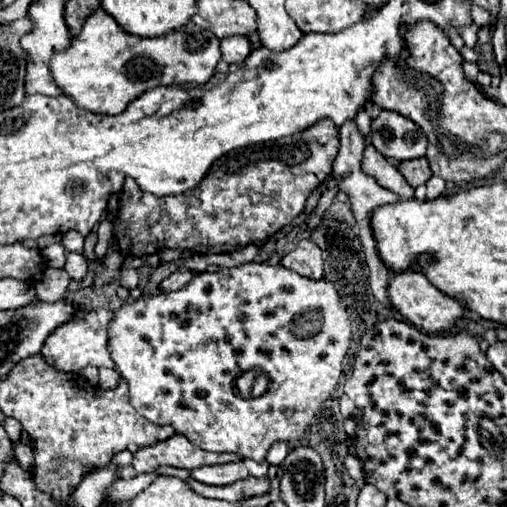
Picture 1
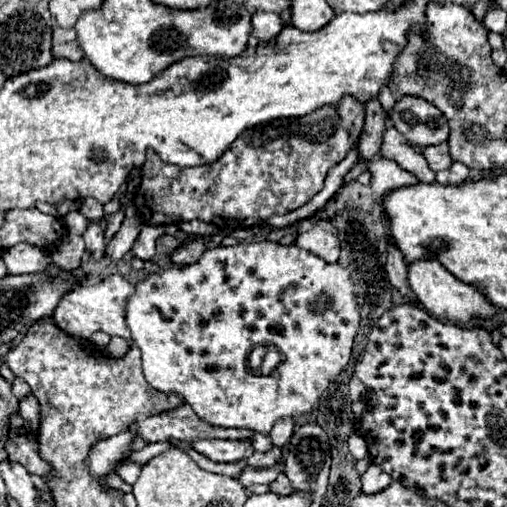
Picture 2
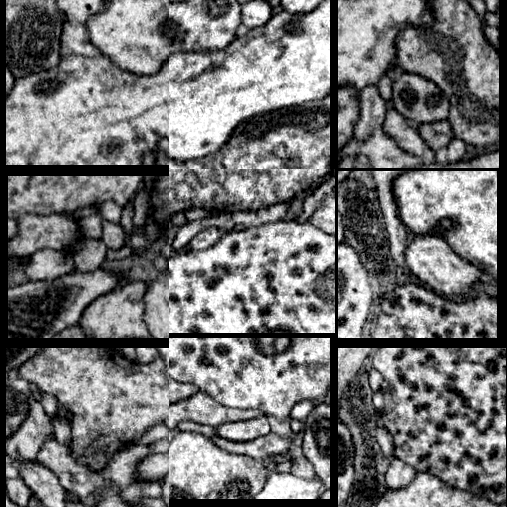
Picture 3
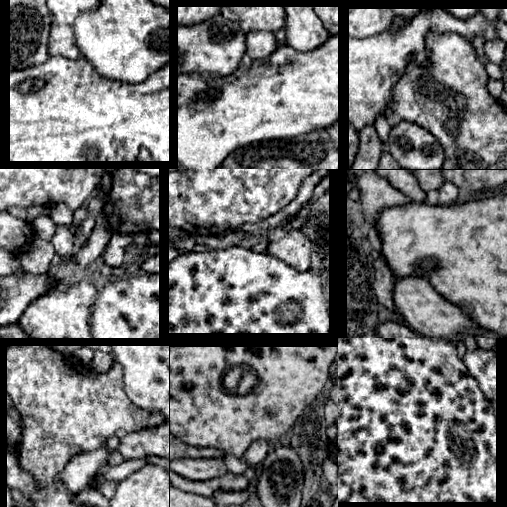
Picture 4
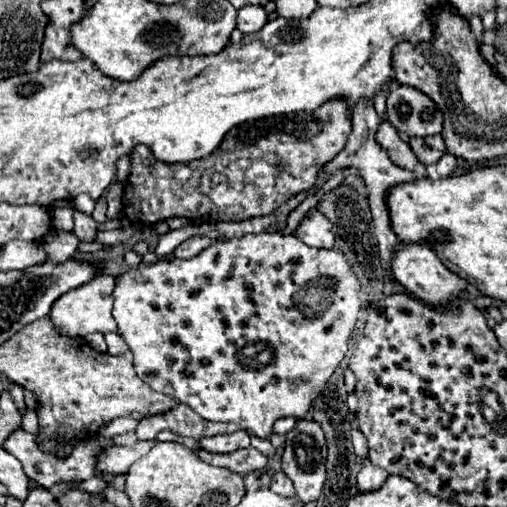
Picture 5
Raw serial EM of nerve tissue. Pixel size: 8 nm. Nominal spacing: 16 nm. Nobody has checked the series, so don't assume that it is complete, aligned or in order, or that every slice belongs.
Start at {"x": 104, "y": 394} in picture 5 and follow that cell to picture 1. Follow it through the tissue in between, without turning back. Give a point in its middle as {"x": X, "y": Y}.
{"x": 76, "y": 429}

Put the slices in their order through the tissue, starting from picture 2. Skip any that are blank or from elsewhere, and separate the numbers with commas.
2, 4, 1, 3, 5

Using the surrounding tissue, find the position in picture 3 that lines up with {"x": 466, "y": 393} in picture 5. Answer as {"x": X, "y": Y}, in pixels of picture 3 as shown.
{"x": 491, "y": 388}

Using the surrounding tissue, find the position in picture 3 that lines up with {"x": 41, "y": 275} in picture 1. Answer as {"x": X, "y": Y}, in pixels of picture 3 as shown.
{"x": 78, "y": 246}

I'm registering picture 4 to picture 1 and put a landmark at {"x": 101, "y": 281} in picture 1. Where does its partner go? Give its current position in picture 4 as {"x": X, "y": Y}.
{"x": 87, "y": 256}

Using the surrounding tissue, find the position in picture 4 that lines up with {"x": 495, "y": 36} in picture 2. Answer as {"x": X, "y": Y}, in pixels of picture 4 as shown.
{"x": 492, "y": 65}

